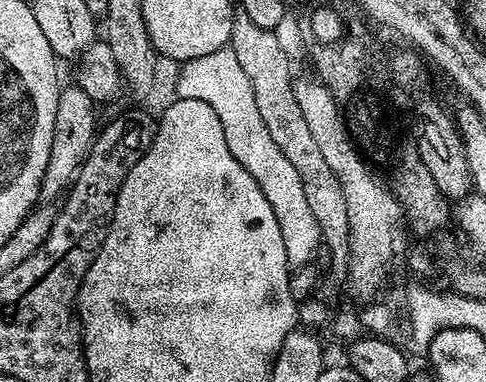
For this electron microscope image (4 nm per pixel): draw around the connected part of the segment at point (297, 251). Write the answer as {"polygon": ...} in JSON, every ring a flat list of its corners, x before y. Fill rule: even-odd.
{"polygon":[[227,45,216,49,216,53,204,53,204,57,187,59,181,64,178,80,174,87,177,98,195,99,212,105,216,117,220,117,220,125,224,125,224,141,228,141,228,149,232,149,232,157,256,177,256,185,268,197,268,205,272,205,272,213,276,213,276,221,280,225,280,237,284,237,286,261,291,268,306,267,323,250,324,244,320,225,316,225,308,200,304,198,304,184,296,169,289,163,288,157,280,153,276,141,264,129,264,120,256,109,256,97,252,93,252,81,248,81,244,69,240,65,236,53]]}

